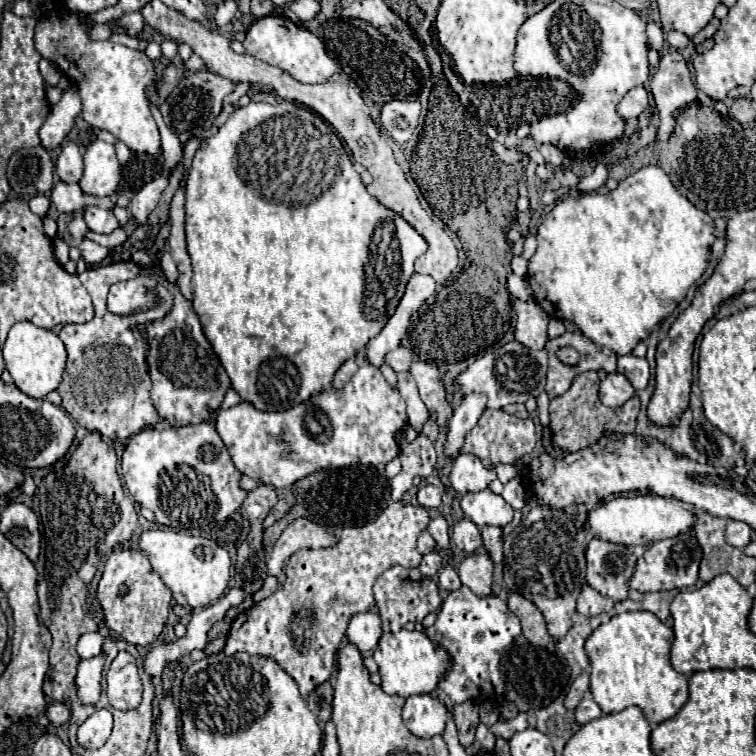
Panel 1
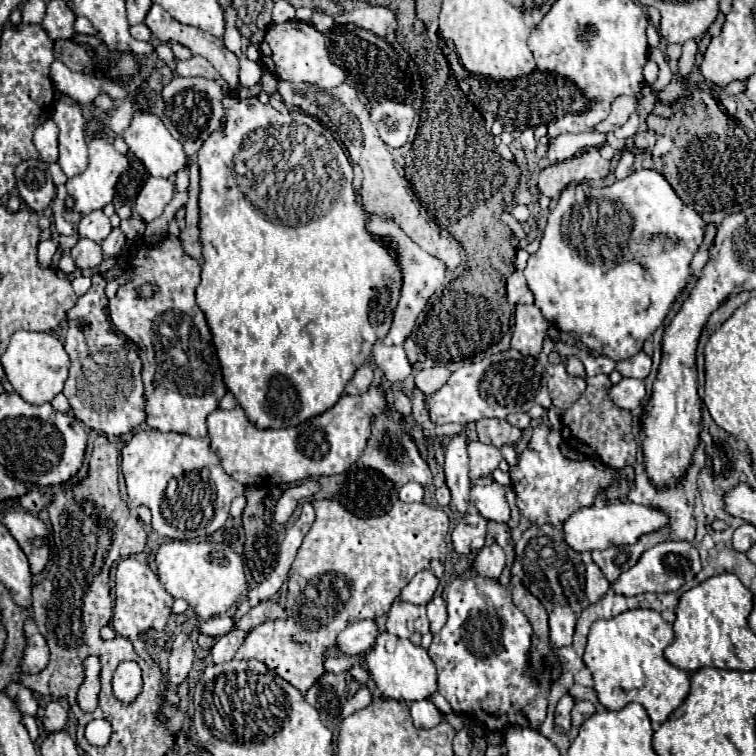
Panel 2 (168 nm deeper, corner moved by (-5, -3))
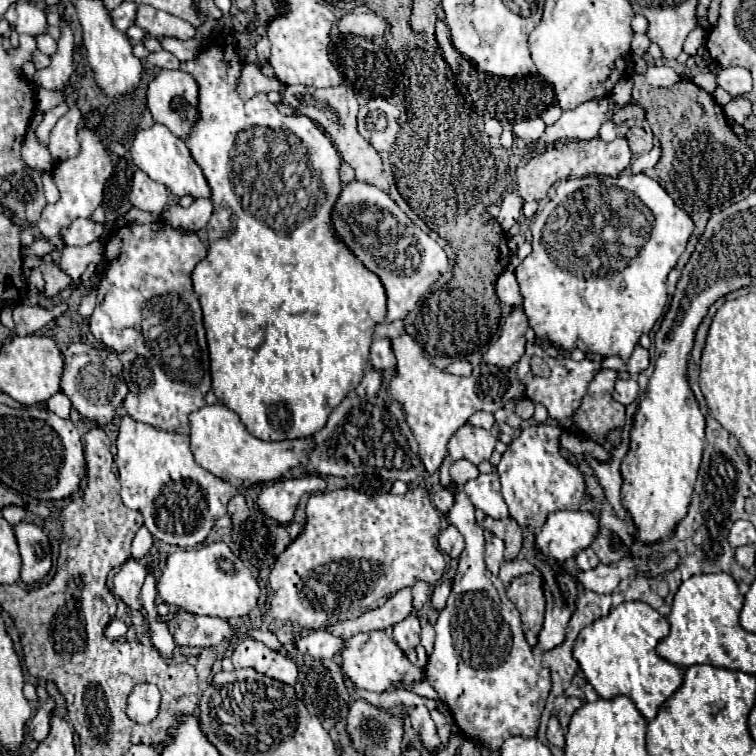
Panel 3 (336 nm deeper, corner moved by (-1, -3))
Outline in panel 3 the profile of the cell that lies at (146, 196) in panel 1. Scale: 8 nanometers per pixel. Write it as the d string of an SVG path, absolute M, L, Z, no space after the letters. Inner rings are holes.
M135 172L129 200L135 208L159 216L167 206L169 190L165 188L165 184L151 180L145 172Z

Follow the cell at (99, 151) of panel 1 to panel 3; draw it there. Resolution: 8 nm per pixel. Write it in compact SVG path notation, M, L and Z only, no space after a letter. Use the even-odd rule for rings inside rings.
M87 128L79 130L79 140L81 140L79 156L71 158L71 160L65 160L65 162L59 162L53 168L53 180L55 180L59 192L61 192L61 198L59 198L57 204L45 206L45 210L43 210L43 214L41 214L39 222L37 222L43 238L55 240L63 228L71 226L73 220L91 218L93 210L103 202L105 182L115 170L113 158L109 156L105 144L101 142L101 138L93 130L87 130Z

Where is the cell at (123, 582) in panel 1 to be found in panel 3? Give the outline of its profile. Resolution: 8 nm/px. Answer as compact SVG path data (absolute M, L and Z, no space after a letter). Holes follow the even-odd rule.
M129 558L113 578L115 596L119 596L131 610L141 610L141 586L145 576L147 568L139 560Z

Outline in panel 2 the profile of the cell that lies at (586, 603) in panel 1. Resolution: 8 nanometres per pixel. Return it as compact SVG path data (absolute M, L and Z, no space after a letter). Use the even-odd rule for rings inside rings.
M587 560L587 570L585 570L585 596L589 598L591 604L595 604L607 592L609 592L609 580L605 578L605 574L599 570L599 566L593 560Z

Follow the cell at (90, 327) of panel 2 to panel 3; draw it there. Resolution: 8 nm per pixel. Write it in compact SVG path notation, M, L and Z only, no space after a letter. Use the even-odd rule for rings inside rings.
M85 342L69 344L63 356L65 356L65 372L61 378L61 392L71 400L73 408L89 422L97 426L111 424L117 414L117 408L129 394L129 388L121 376L123 368L119 356L109 348L91 346Z

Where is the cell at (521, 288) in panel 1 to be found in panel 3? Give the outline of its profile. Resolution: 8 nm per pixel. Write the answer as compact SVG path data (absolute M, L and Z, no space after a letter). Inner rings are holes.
M505 270L499 280L497 280L497 296L503 304L509 306L519 306L523 304L523 296L519 294L519 286L517 286L517 278L511 270Z

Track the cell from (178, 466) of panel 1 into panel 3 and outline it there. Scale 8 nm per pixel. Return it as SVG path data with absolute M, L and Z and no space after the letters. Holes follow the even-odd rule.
M125 416L119 426L117 468L123 504L143 514L145 526L155 540L181 548L201 544L213 524L227 514L227 504L237 494L235 486L195 462L189 436L159 432L131 416Z

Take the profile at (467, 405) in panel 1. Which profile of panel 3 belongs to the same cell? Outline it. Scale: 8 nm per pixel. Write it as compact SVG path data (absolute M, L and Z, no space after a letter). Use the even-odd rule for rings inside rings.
M453 482L451 492L455 496L455 504L449 510L447 518L463 534L465 550L461 552L461 558L459 558L459 568L453 578L453 590L449 594L447 606L441 610L435 624L435 632L437 632L435 650L429 656L429 662L425 666L425 676L431 682L431 686L437 690L439 700L449 706L459 730L469 740L483 742L489 748L499 750L503 740L507 740L509 736L537 734L537 724L551 690L551 678L549 678L549 670L541 668L535 662L533 650L527 644L525 634L521 630L519 612L505 596L505 586L485 568L485 562L483 562L485 540L483 540L483 528L475 522L475 514L473 514L475 506L465 496L461 484Z

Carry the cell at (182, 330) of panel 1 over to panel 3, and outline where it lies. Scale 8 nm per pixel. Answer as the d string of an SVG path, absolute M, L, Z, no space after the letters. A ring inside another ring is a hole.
M163 220L143 226L125 224L105 248L105 258L111 266L97 288L97 306L89 318L89 326L97 342L113 348L123 364L123 378L129 386L129 394L123 400L125 410L133 420L165 432L189 434L189 414L205 406L205 394L211 390L203 316L191 286L191 272L205 254L207 244L195 232L179 232Z

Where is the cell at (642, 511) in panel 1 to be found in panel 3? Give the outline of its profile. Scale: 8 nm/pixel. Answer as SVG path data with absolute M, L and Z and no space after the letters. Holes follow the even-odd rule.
M559 510L543 524L535 546L551 558L563 562L575 558L597 538L599 520L589 510Z

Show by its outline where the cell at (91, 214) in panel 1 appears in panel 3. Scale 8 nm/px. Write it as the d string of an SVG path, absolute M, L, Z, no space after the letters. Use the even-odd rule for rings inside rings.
M75 220L69 230L63 234L63 242L71 244L71 246L83 246L89 244L93 240L99 240L103 234L103 224L89 220Z

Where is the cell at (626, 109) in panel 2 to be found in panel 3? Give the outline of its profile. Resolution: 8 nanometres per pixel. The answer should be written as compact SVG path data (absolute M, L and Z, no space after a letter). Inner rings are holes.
M597 98L585 104L579 104L575 110L563 112L561 118L545 128L541 140L545 144L553 144L557 140L593 140L599 136L601 124L609 122L609 100Z

